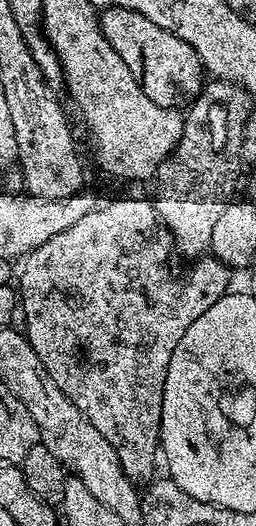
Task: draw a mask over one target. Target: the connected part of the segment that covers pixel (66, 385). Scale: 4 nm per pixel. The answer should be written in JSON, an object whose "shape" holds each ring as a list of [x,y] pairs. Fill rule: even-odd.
{"shape":[[[151,199],[148,200],[116,200],[113,204],[105,206],[98,206],[90,214],[86,214],[86,218],[81,218],[79,222],[74,222],[74,226],[70,226],[70,230],[62,230],[62,234],[54,234],[54,238],[50,238],[50,242],[42,242],[42,246],[38,246],[33,252],[28,253],[23,257],[21,268],[18,268],[18,280],[20,276],[20,284],[18,283],[18,308],[22,313],[22,320],[24,316],[24,325],[22,331],[27,336],[30,346],[34,350],[34,354],[38,354],[38,358],[42,362],[46,373],[57,383],[58,389],[62,390],[62,394],[66,396],[86,416],[90,424],[95,429],[100,430],[103,438],[114,446],[114,450],[118,454],[118,462],[121,464],[122,470],[133,482],[148,482],[153,479],[154,473],[152,471],[156,468],[156,460],[158,464],[158,449],[160,448],[160,419],[162,418],[162,394],[164,393],[164,383],[166,382],[166,374],[170,366],[170,358],[174,354],[174,346],[178,346],[178,342],[182,342],[182,334],[186,334],[186,330],[190,330],[190,322],[194,322],[194,318],[202,318],[202,314],[206,314],[206,310],[210,310],[210,306],[214,306],[214,302],[218,302],[222,297],[227,296],[230,291],[232,276],[234,276],[233,269],[225,266],[221,260],[216,259],[211,254],[205,254],[199,258],[191,261],[192,268],[188,268],[185,272],[179,272],[178,269],[172,268],[172,256],[174,257],[174,245],[172,243],[172,235],[168,232],[167,228],[160,223],[160,216],[156,213],[155,203]]]}

